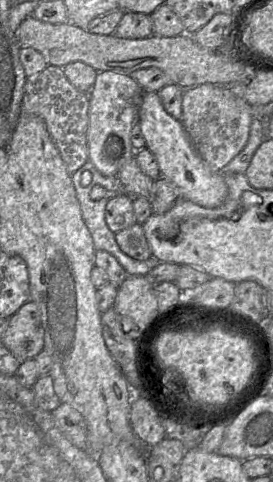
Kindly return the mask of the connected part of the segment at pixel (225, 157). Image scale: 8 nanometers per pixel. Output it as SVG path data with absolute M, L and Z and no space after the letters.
M204 83L184 89L180 121L199 156L215 172L221 172L245 147L253 118L246 103L226 86Z

